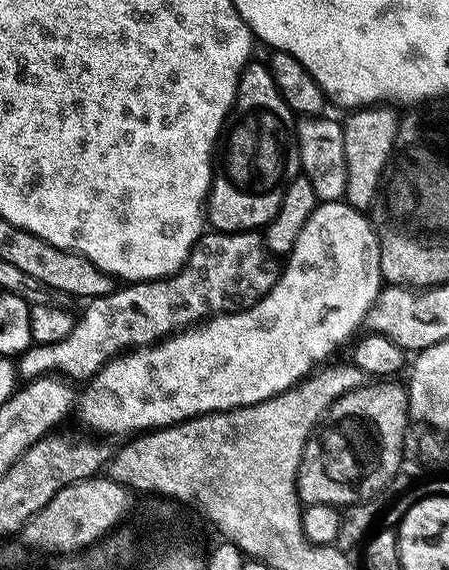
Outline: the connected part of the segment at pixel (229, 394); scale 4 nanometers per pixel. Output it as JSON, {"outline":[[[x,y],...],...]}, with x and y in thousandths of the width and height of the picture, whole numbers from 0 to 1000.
{"outline":[[[768,353],[710,356],[708,365],[695,374],[695,381],[686,381],[686,388],[668,402],[668,416],[659,416],[659,430],[635,456],[615,500],[577,532],[566,532],[559,539],[543,539],[537,546],[506,546],[499,553],[479,553],[430,574],[416,574],[412,581],[392,581],[385,588],[372,588],[370,593],[354,595],[350,602],[336,602],[332,609],[303,609],[278,619],[256,623],[212,654],[207,665],[198,667],[194,679],[200,681],[185,693],[180,688],[183,742],[209,756],[220,756],[227,763],[296,767],[356,749],[379,749],[385,742],[408,742],[412,735],[432,735],[441,728],[470,728],[474,721],[514,721],[519,714],[559,714],[566,707],[604,700],[610,693],[624,691],[626,686],[653,679],[655,674],[670,672],[702,646],[724,639],[737,628],[733,623],[759,602],[775,600],[773,604],[777,604],[791,593],[788,579],[813,568],[820,542],[829,542],[829,535],[837,528],[837,521],[851,512],[853,502],[855,491],[846,472],[846,430],[842,428],[842,412],[833,407],[831,389],[808,372],[782,363]]]}

